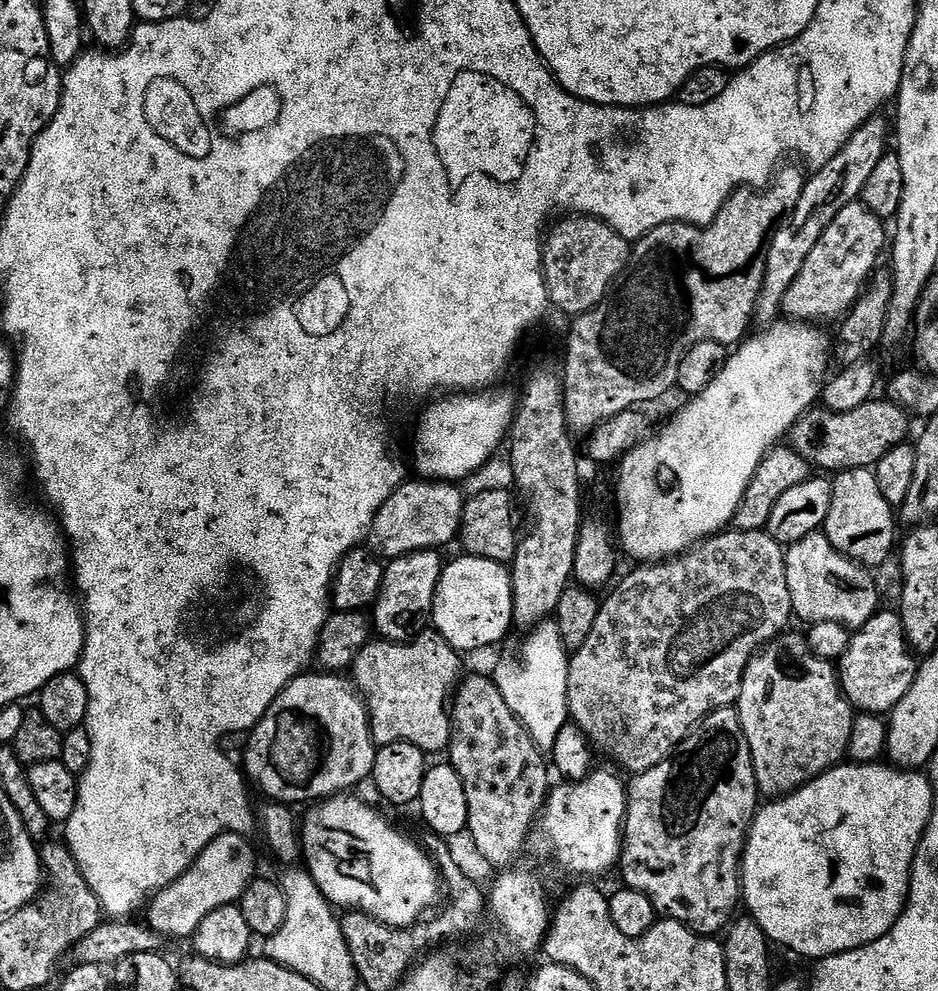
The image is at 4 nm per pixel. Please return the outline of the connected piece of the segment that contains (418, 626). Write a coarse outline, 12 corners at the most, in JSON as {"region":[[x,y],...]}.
{"region":[[436,550],[385,567],[374,628],[411,642],[429,627],[446,565]]}

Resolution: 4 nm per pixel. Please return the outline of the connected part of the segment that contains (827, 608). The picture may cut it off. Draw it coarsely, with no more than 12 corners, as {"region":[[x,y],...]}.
{"region":[[822,532],[789,545],[793,615],[858,630],[879,609],[873,575]]}

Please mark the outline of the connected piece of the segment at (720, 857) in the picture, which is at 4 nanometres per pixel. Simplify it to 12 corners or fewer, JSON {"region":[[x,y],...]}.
{"region":[[735,707],[627,785],[618,872],[712,938],[758,811]]}

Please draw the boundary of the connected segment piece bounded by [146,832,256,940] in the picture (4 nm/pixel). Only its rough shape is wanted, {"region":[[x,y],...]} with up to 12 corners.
{"region":[[224,832],[146,905],[161,936],[189,939],[236,904],[256,854]]}

